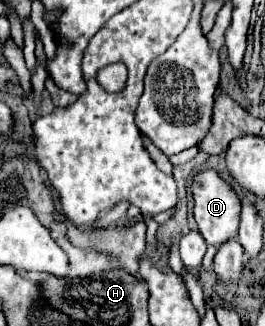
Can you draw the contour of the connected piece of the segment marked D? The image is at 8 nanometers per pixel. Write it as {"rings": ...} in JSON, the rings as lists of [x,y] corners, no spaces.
{"rings":[[[204,169],[192,179],[192,199],[194,199],[194,219],[208,245],[222,245],[230,237],[236,237],[240,225],[240,197],[234,187],[224,181],[216,169]]]}

